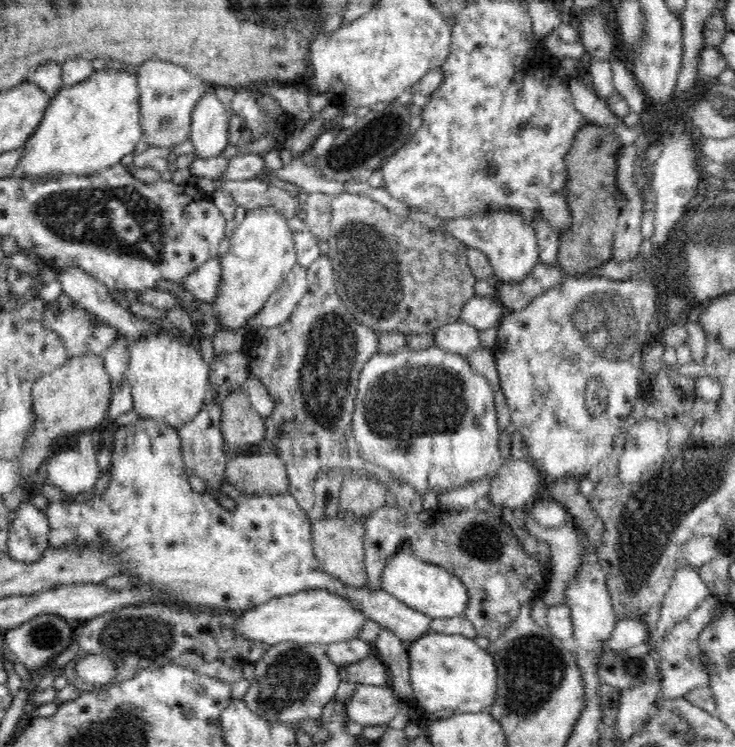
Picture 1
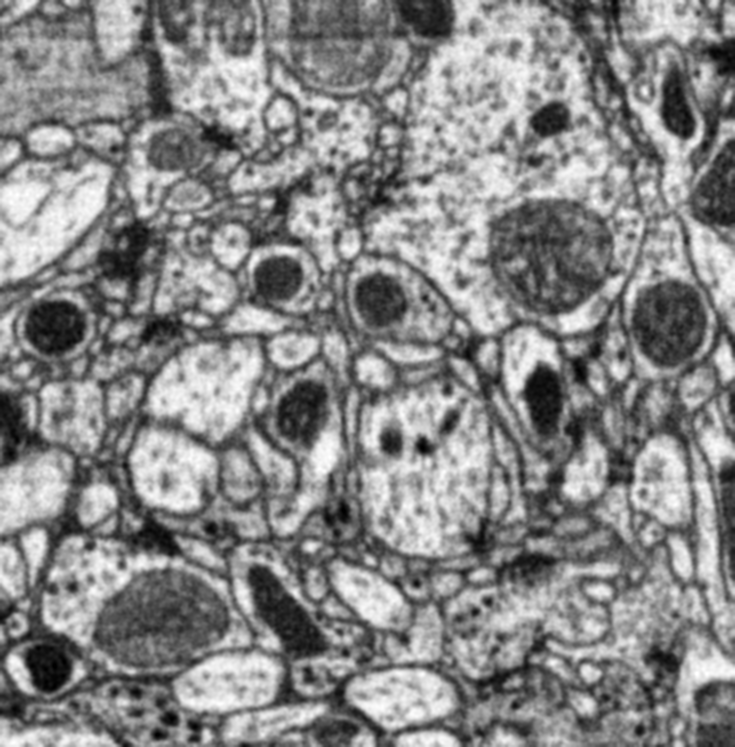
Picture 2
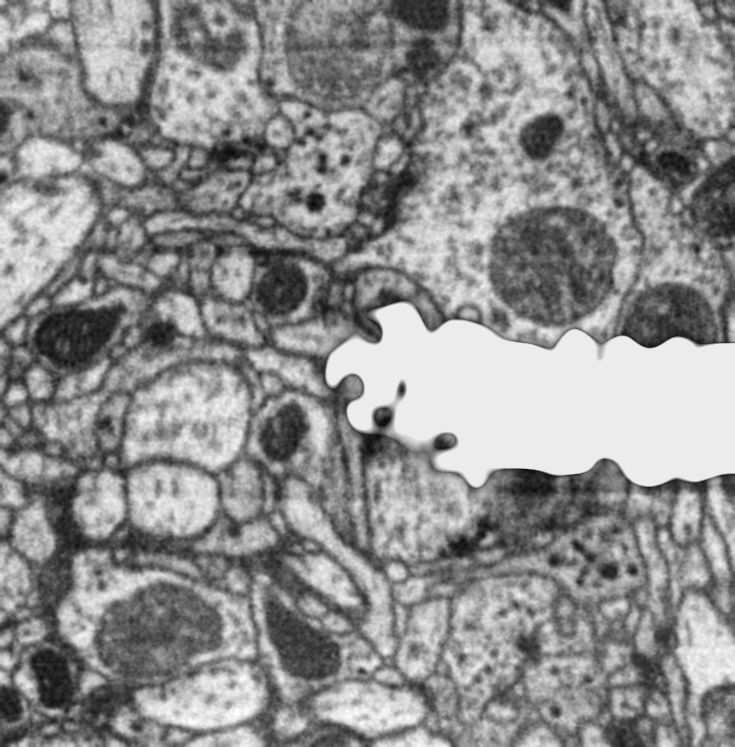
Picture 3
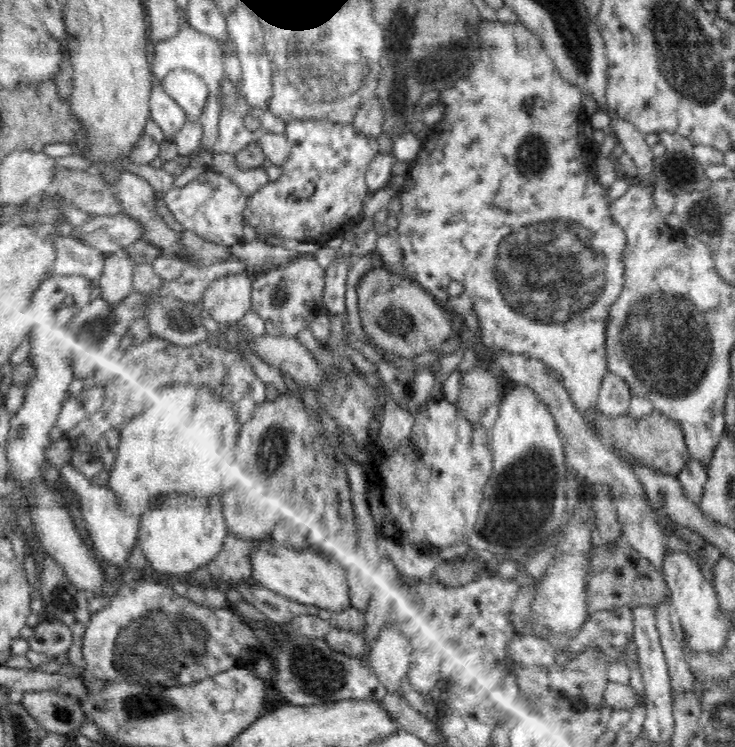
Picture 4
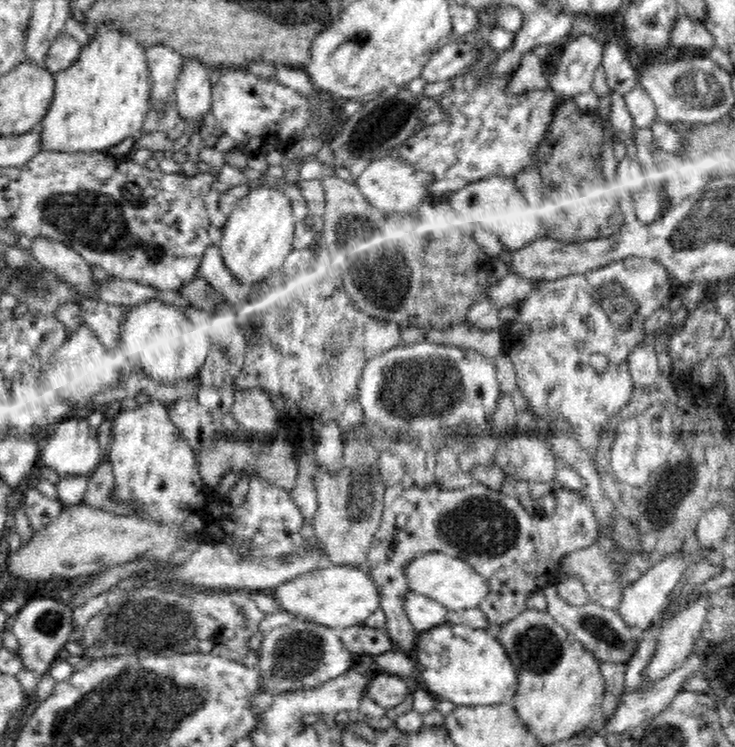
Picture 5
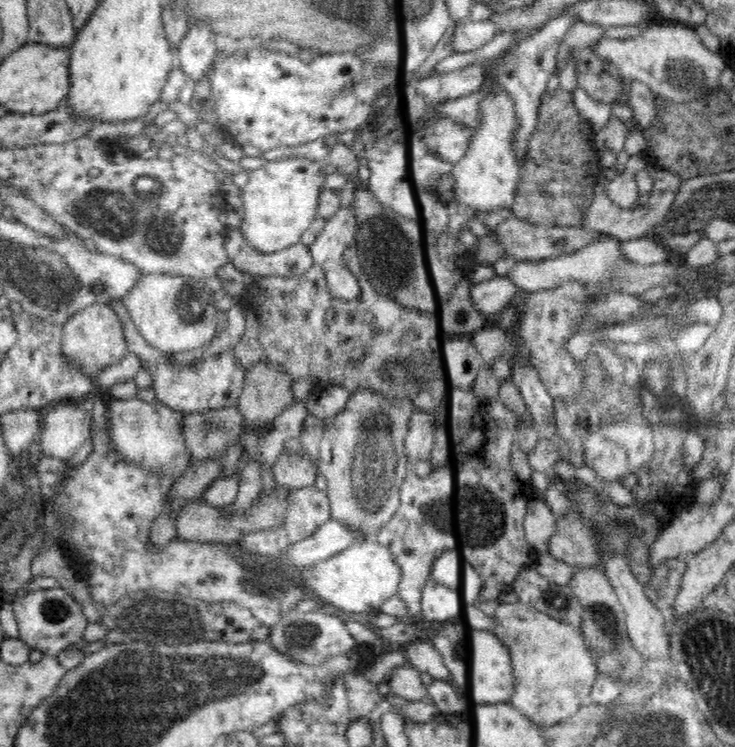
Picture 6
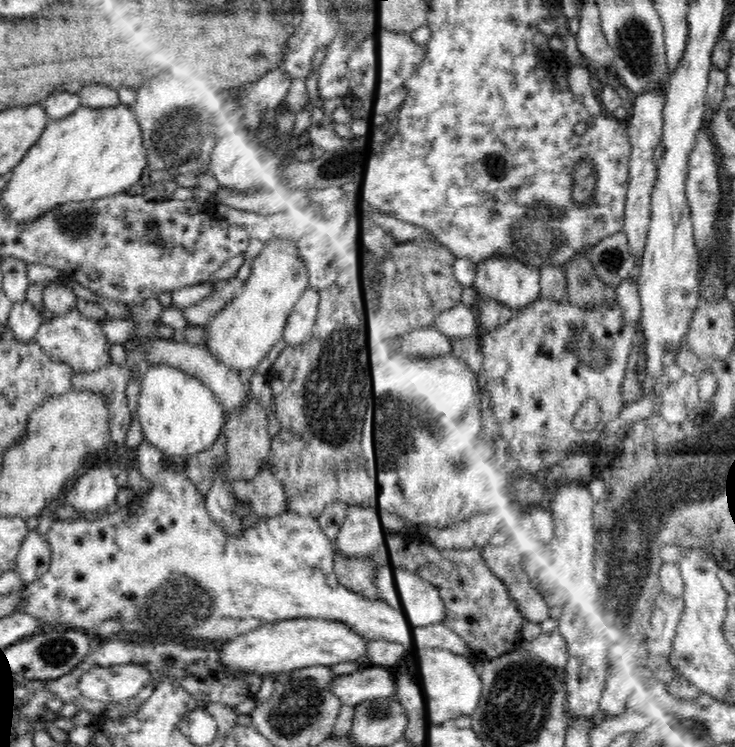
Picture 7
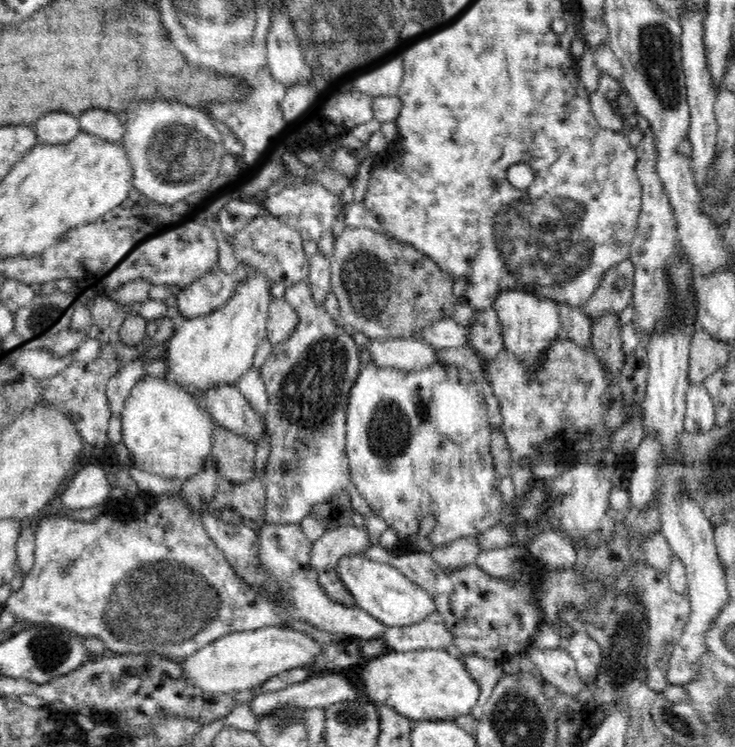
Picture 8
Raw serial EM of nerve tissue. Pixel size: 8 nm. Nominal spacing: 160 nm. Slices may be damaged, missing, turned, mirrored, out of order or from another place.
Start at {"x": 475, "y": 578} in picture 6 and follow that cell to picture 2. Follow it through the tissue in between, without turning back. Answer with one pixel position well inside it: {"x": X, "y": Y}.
{"x": 380, "y": 604}

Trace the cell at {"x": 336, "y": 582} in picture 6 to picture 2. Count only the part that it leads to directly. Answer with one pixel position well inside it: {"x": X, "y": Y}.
{"x": 224, "y": 684}

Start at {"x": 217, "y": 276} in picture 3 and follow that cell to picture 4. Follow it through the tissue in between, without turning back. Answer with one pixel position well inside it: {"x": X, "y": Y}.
{"x": 228, "y": 299}

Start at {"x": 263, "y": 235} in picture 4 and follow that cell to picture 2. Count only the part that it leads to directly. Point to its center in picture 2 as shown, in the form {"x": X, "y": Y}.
{"x": 336, "y": 133}

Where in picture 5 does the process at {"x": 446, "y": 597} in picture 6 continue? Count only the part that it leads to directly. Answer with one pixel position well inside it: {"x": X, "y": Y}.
{"x": 424, "y": 614}

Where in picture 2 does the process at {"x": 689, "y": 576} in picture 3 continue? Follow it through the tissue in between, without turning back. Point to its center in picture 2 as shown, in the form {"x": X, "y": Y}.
{"x": 642, "y": 615}

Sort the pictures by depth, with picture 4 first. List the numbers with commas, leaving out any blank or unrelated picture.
4, 3, 2, 8, 7, 1, 5, 6

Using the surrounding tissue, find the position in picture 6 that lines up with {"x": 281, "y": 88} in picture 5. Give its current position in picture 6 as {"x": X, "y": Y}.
{"x": 299, "y": 86}

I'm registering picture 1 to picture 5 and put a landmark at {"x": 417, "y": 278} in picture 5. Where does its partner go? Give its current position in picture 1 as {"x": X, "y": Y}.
{"x": 413, "y": 280}

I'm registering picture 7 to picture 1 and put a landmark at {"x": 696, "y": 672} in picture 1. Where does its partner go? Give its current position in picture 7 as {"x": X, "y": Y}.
{"x": 687, "y": 667}

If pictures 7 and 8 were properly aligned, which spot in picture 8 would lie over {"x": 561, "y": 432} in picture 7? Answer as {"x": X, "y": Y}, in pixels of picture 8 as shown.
{"x": 568, "y": 433}

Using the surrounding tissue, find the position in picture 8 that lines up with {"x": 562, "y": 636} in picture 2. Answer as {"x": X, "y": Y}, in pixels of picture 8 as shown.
{"x": 561, "y": 634}

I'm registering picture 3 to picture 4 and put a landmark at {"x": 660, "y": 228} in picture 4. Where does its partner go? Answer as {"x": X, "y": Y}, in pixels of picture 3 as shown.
{"x": 665, "y": 232}

